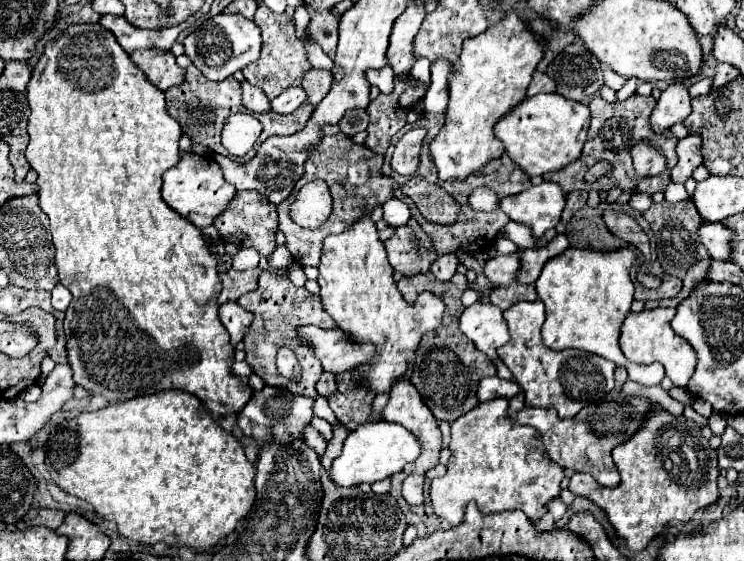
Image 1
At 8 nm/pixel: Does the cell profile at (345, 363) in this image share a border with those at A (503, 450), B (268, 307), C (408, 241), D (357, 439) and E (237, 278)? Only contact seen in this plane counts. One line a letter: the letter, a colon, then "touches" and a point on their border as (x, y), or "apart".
A: apart
B: touches (308, 346)
C: apart
D: apart
E: apart

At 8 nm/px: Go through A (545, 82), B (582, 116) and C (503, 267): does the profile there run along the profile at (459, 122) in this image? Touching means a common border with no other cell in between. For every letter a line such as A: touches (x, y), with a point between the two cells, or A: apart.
A: touches (529, 83)
B: touches (500, 118)
C: apart

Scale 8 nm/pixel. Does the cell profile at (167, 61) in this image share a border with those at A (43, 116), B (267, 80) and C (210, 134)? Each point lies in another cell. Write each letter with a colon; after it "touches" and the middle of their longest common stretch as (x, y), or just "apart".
A: touches (144, 74)
B: apart
C: touches (179, 83)

